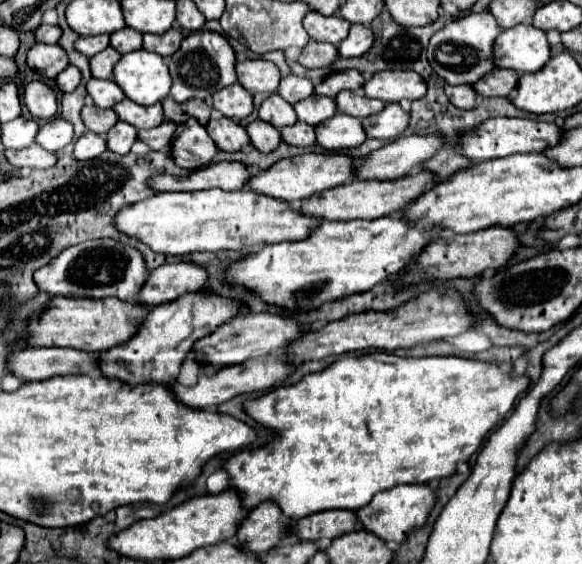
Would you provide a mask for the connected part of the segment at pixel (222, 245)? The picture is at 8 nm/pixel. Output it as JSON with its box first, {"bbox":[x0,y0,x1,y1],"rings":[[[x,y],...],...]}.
{"bbox":[116,190,322,254],"rings":[[[200,190],[200,192],[160,192],[158,196],[136,202],[128,208],[122,208],[116,216],[116,228],[128,236],[134,236],[148,244],[154,252],[162,254],[190,254],[190,252],[216,252],[216,250],[244,250],[248,246],[266,246],[284,240],[304,240],[316,224],[322,224],[320,218],[304,216],[298,208],[294,208],[286,200],[276,200],[272,196],[264,196],[252,190]]]}

